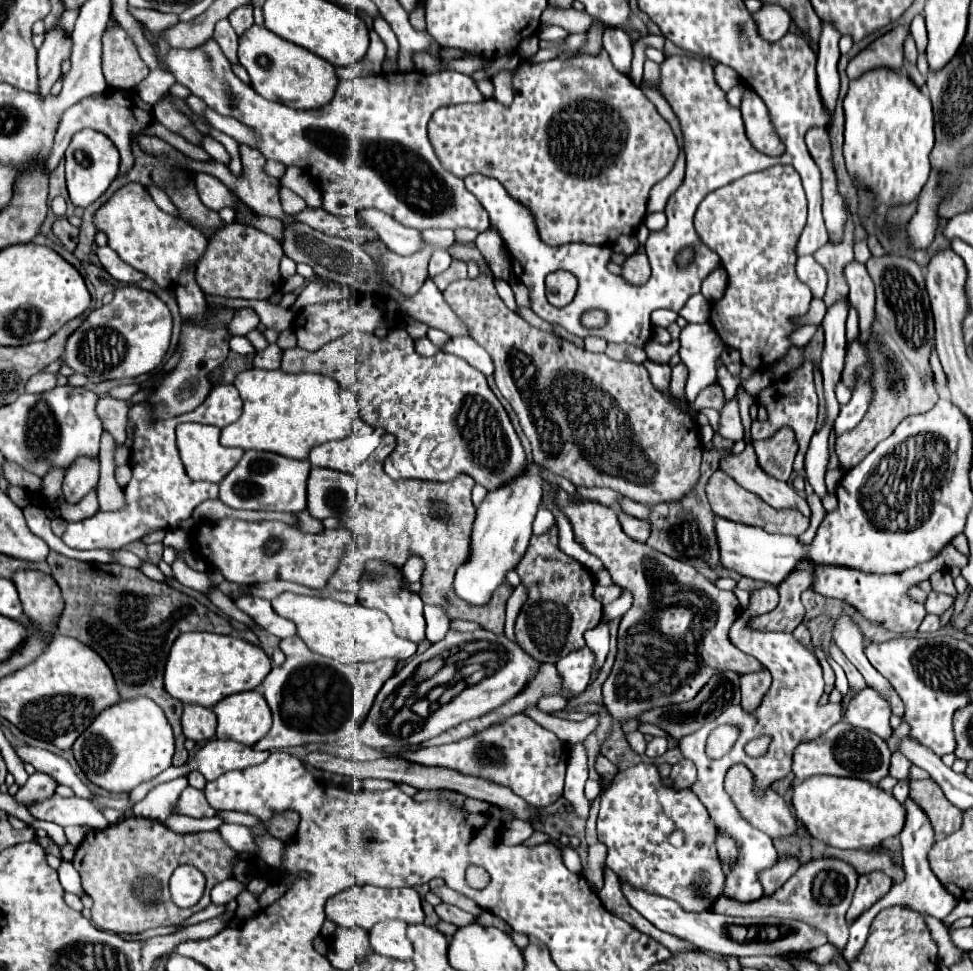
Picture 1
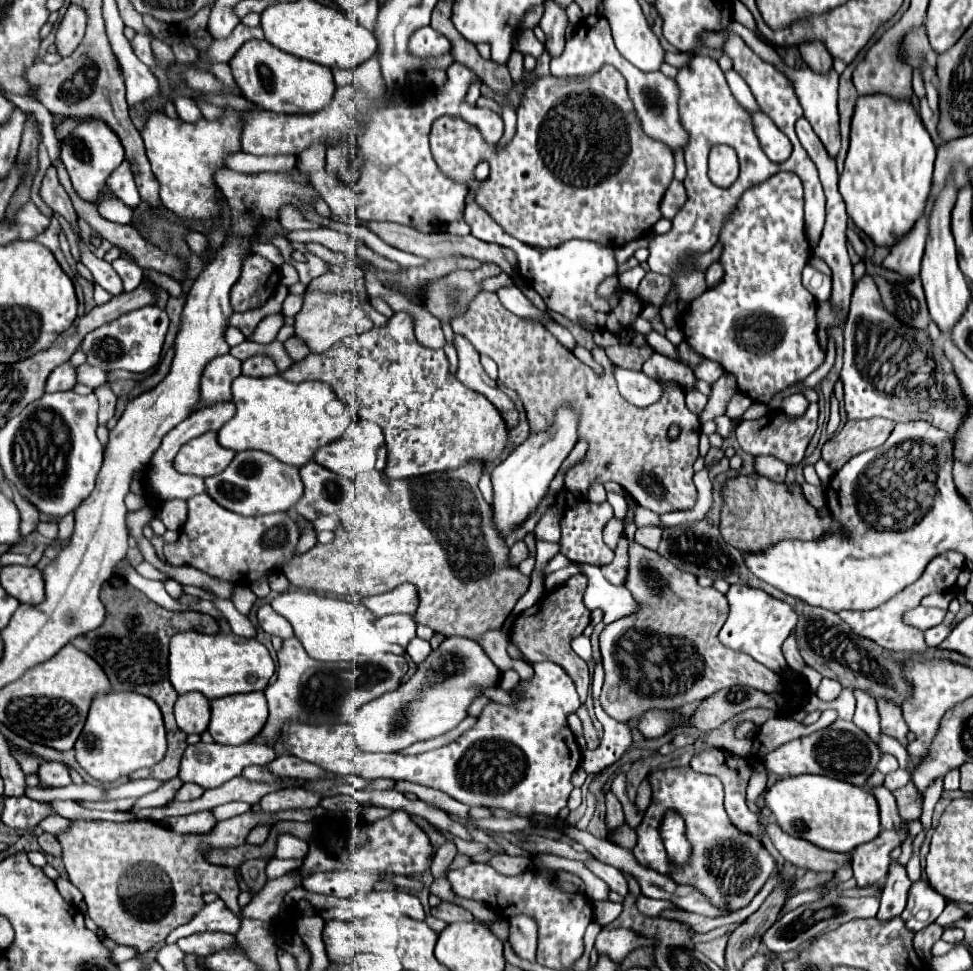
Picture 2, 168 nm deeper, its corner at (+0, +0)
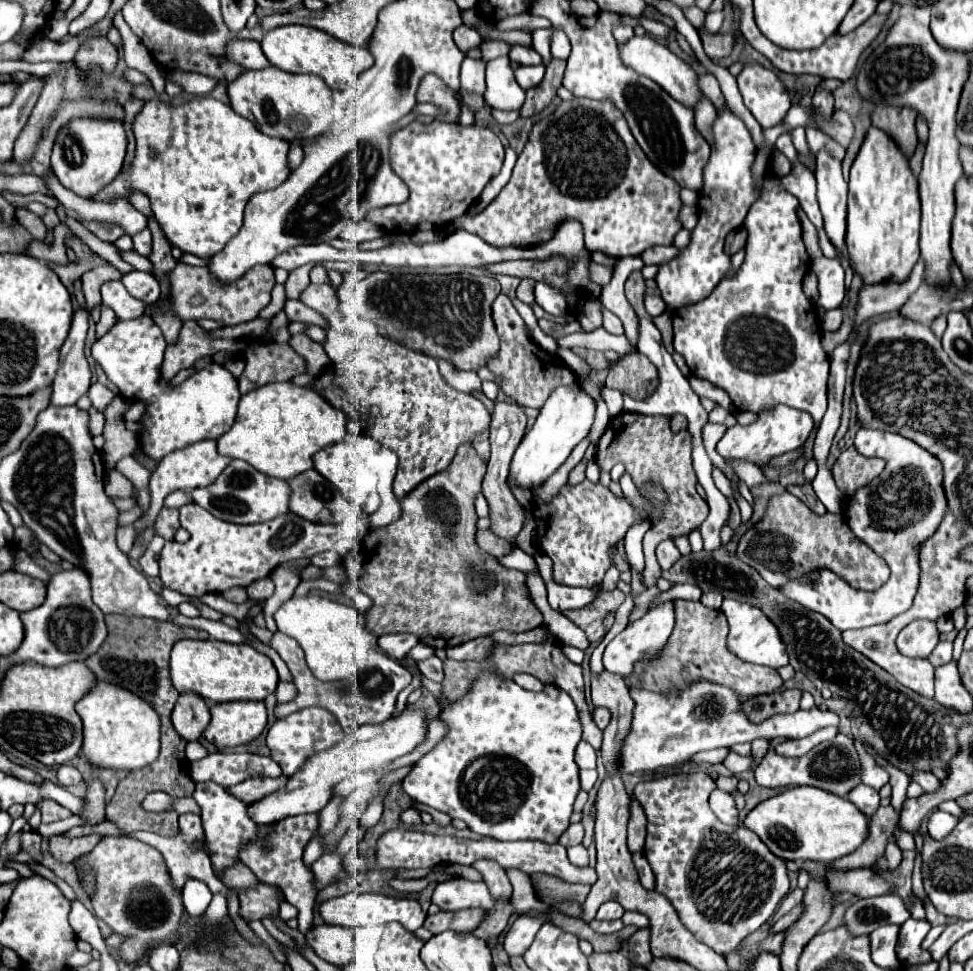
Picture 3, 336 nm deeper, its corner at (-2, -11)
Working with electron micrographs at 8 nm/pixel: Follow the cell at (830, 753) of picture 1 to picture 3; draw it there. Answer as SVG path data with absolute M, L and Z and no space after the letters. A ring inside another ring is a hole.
M842 732L834 740L818 744L806 756L800 756L800 758L784 758L784 756L778 756L776 752L768 752L754 770L756 782L766 788L816 786L816 788L822 788L836 796L848 796L848 792L852 788L862 784L860 774L862 774L862 760L856 752L854 738L850 738Z

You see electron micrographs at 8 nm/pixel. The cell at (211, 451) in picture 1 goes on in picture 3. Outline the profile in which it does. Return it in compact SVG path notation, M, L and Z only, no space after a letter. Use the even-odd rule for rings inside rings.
M202 440L202 442L196 442L188 448L182 448L182 450L176 450L168 456L164 456L160 460L160 466L152 472L152 478L150 478L150 494L152 494L152 504L150 504L150 512L146 518L140 518L136 522L136 530L140 532L144 526L148 524L154 524L160 508L162 508L162 502L164 498L170 494L170 492L176 492L176 490L182 490L182 492L192 492L194 488L200 488L200 486L208 486L212 484L222 472L224 468L230 464L232 460L226 458L226 456L220 456L218 450L216 450L216 442L214 440Z

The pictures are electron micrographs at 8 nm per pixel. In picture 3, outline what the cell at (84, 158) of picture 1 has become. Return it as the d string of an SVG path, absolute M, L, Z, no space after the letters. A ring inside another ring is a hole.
M80 118L72 120L56 136L56 144L52 150L52 170L64 188L82 198L92 198L122 172L124 156L126 134L122 122Z

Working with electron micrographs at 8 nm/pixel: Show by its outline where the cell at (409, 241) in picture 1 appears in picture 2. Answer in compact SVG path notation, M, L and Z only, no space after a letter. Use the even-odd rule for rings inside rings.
M504 287L504 289L498 289L496 293L498 293L502 305L504 305L506 309L510 309L512 313L520 315L520 317L532 317L532 319L542 321L542 323L548 321L548 319L552 319L550 313L536 309L536 307L524 297L524 293L522 293L518 287Z

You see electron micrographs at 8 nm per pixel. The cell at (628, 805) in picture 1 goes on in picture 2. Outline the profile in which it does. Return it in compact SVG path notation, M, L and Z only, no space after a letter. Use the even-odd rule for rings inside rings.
M668 813L662 821L662 827L660 827L660 833L662 833L662 839L664 839L664 847L668 851L668 857L670 861L682 865L688 857L690 857L690 843L686 841L686 835L684 835L684 821L682 817L678 817L676 813Z

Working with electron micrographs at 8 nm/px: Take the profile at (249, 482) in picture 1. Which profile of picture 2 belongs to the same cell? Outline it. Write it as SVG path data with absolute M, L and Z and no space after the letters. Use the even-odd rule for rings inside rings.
M242 451L236 453L232 463L218 475L204 479L206 493L224 509L240 513L240 515L266 515L288 511L302 497L302 481L298 477L298 469L292 465L282 465L274 461L268 453L262 451Z

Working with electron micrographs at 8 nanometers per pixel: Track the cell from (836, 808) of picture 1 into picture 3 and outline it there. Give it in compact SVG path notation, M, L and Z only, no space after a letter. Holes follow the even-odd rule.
M814 786L788 788L770 800L760 802L744 820L744 826L756 832L764 844L780 858L830 864L852 854L868 836L868 816L848 798L828 794Z

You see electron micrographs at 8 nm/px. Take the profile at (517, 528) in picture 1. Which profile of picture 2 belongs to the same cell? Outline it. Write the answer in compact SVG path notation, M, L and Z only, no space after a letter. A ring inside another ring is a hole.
M562 403L554 411L554 421L548 425L548 429L540 433L530 433L524 443L520 443L490 475L494 485L494 525L502 533L510 533L516 525L522 525L532 511L538 507L538 503L544 499L550 481L558 473L560 465L568 457L568 453L574 449L578 441L578 419L580 411L574 409L570 403Z

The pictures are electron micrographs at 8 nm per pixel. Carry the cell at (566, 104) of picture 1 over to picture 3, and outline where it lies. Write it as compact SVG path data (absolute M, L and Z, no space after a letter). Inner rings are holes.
M572 98L564 100L550 116L534 124L528 142L518 156L512 178L502 188L498 198L486 210L482 210L482 214L472 216L470 220L456 218L452 228L478 234L492 246L526 248L548 242L554 232L558 232L560 222L570 218L582 224L584 242L590 252L602 252L610 258L624 258L640 256L650 246L672 244L674 234L682 228L678 220L680 206L680 186L648 160L648 156L636 144L622 112L610 100Z

